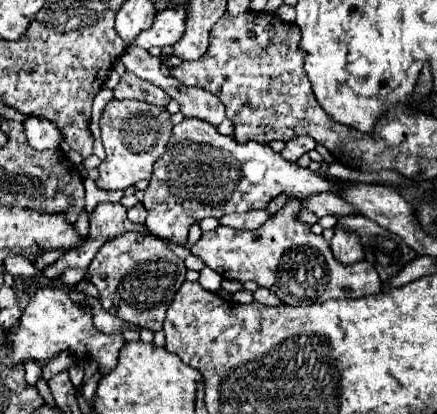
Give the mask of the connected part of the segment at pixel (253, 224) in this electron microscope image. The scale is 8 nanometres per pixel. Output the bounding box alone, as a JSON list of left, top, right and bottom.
[219,210,269,230]

